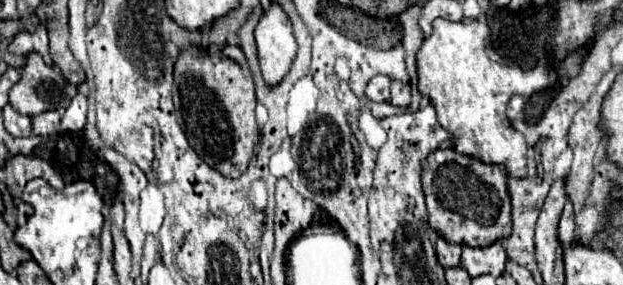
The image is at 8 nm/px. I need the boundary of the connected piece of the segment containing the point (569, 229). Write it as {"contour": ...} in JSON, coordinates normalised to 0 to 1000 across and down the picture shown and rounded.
{"contour":[[[910,705],[907,712],[907,733],[900,747],[900,768],[897,768],[897,796],[894,796],[894,832],[900,846],[904,867],[910,867],[917,846],[920,846],[920,825],[923,825],[923,775],[920,775],[920,719]]]}

